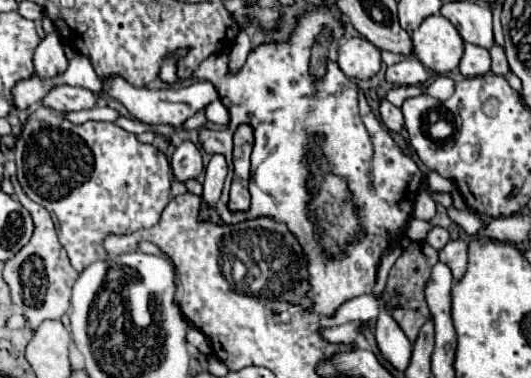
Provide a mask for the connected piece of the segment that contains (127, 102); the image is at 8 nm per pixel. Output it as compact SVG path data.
M109 76L109 78L101 78L103 82L103 90L101 96L109 96L113 100L119 100L133 118L145 122L145 124L173 124L179 126L183 124L189 116L193 116L199 108L205 108L207 104L211 104L213 100L219 98L215 86L211 82L193 82L189 86L179 86L179 88L137 88L133 84L129 84L123 76Z

